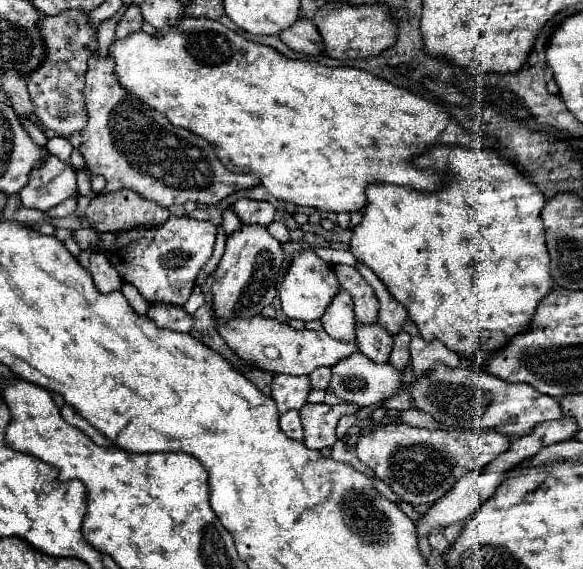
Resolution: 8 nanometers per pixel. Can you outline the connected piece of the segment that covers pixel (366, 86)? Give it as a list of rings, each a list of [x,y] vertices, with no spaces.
[[[185,16],[185,20],[177,20],[175,26],[169,28],[159,28],[157,34],[145,34],[145,32],[135,32],[129,34],[121,40],[115,40],[109,46],[109,56],[115,62],[115,78],[117,82],[129,92],[133,94],[137,100],[149,104],[153,110],[161,112],[173,126],[179,128],[187,128],[189,132],[201,136],[203,140],[207,140],[211,144],[211,148],[215,150],[215,154],[219,156],[221,164],[235,172],[235,174],[255,174],[261,184],[279,200],[287,200],[291,204],[299,204],[299,206],[313,206],[317,210],[325,210],[325,212],[353,212],[353,210],[361,210],[365,206],[365,186],[369,182],[389,182],[389,184],[399,184],[399,186],[413,186],[415,190],[437,190],[441,186],[441,178],[433,172],[433,170],[417,170],[411,160],[421,154],[425,148],[433,146],[433,144],[461,144],[461,146],[469,146],[469,148],[489,148],[493,146],[489,142],[487,136],[473,136],[469,132],[465,132],[461,126],[455,124],[455,120],[449,118],[449,114],[443,112],[443,108],[431,104],[429,100],[415,96],[413,92],[393,86],[387,80],[381,80],[365,70],[357,70],[357,68],[349,68],[349,66],[339,66],[339,68],[329,68],[323,66],[319,62],[309,62],[309,60],[293,60],[287,58],[285,54],[277,52],[271,46],[259,44],[259,42],[251,42],[245,40],[241,34],[229,30],[227,26],[207,18],[207,16]]]

